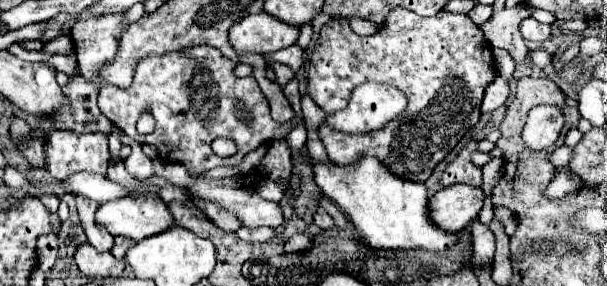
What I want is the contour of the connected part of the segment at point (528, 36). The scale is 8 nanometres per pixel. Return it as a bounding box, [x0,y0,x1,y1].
[521,18,551,42]

